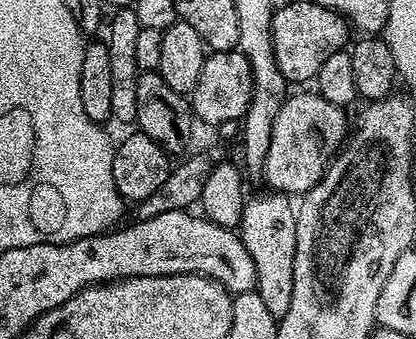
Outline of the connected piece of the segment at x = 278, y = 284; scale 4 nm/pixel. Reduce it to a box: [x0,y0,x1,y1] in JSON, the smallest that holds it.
[237,193,297,321]

